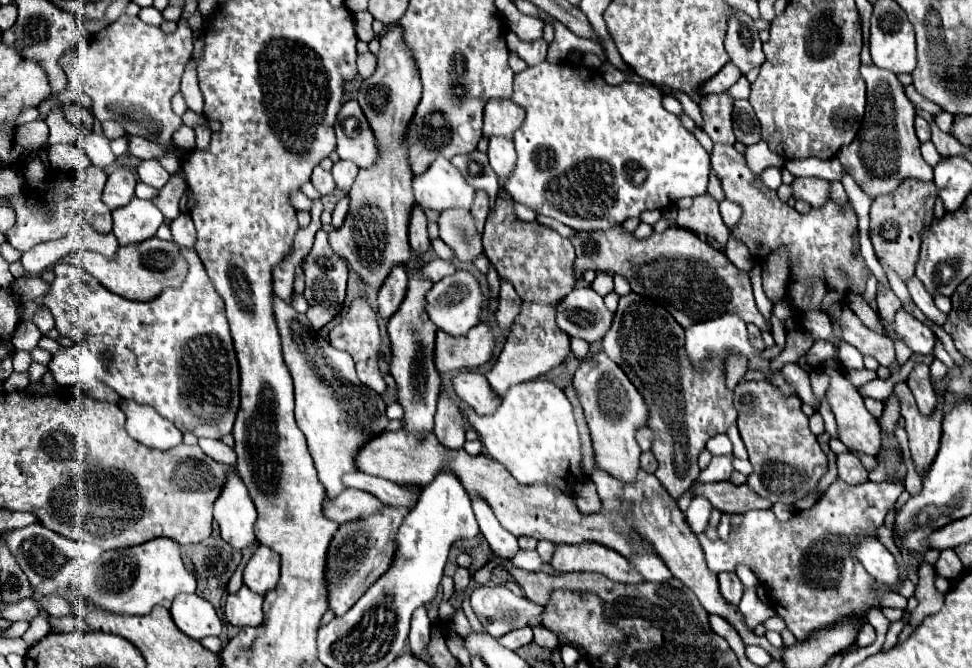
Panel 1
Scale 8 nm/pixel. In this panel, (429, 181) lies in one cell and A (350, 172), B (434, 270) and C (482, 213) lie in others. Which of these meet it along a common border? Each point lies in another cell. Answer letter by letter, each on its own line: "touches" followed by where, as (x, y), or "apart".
A: apart
B: apart
C: touches (473, 200)

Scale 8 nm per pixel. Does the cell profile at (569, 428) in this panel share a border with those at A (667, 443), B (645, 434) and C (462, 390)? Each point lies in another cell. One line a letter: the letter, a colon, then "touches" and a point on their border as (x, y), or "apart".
A: apart
B: apart
C: touches (476, 410)

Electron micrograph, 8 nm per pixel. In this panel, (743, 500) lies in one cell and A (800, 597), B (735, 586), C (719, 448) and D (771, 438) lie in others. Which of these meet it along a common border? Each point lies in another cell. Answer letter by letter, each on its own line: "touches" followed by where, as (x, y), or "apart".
A: touches (756, 509)
B: apart
C: apart
D: touches (758, 494)

